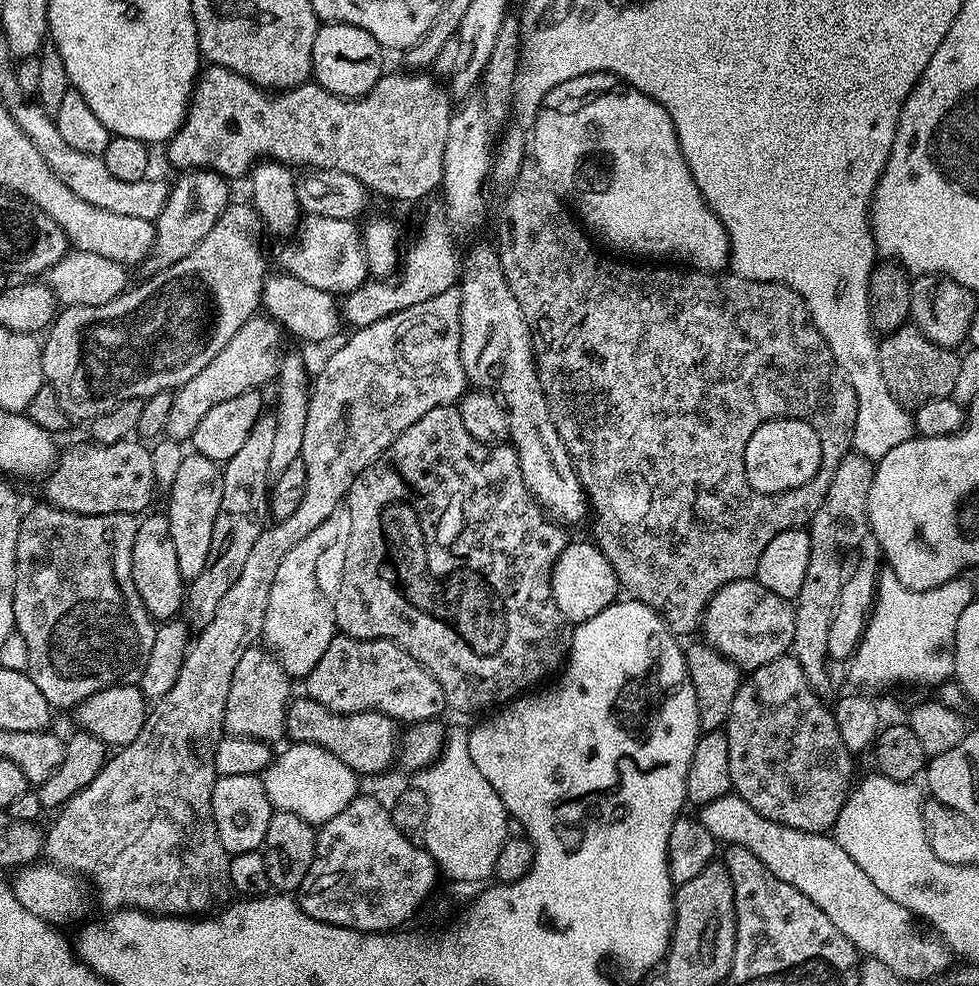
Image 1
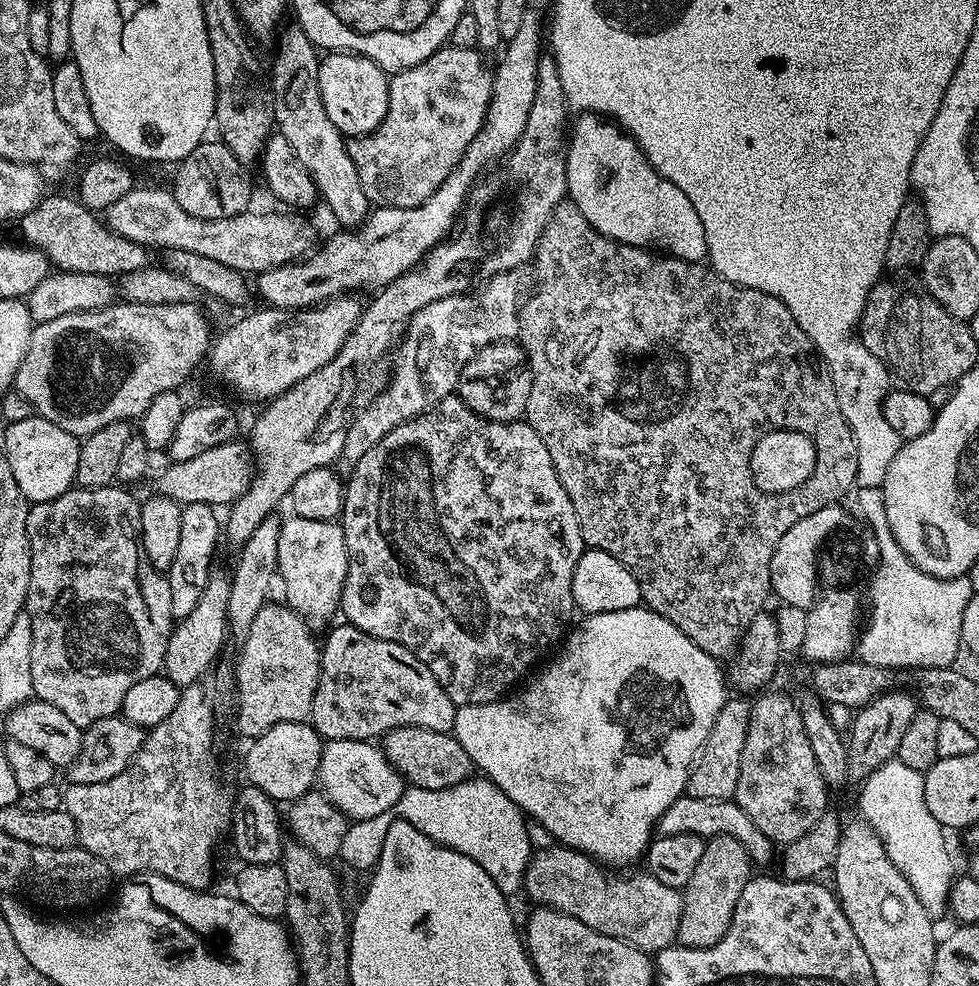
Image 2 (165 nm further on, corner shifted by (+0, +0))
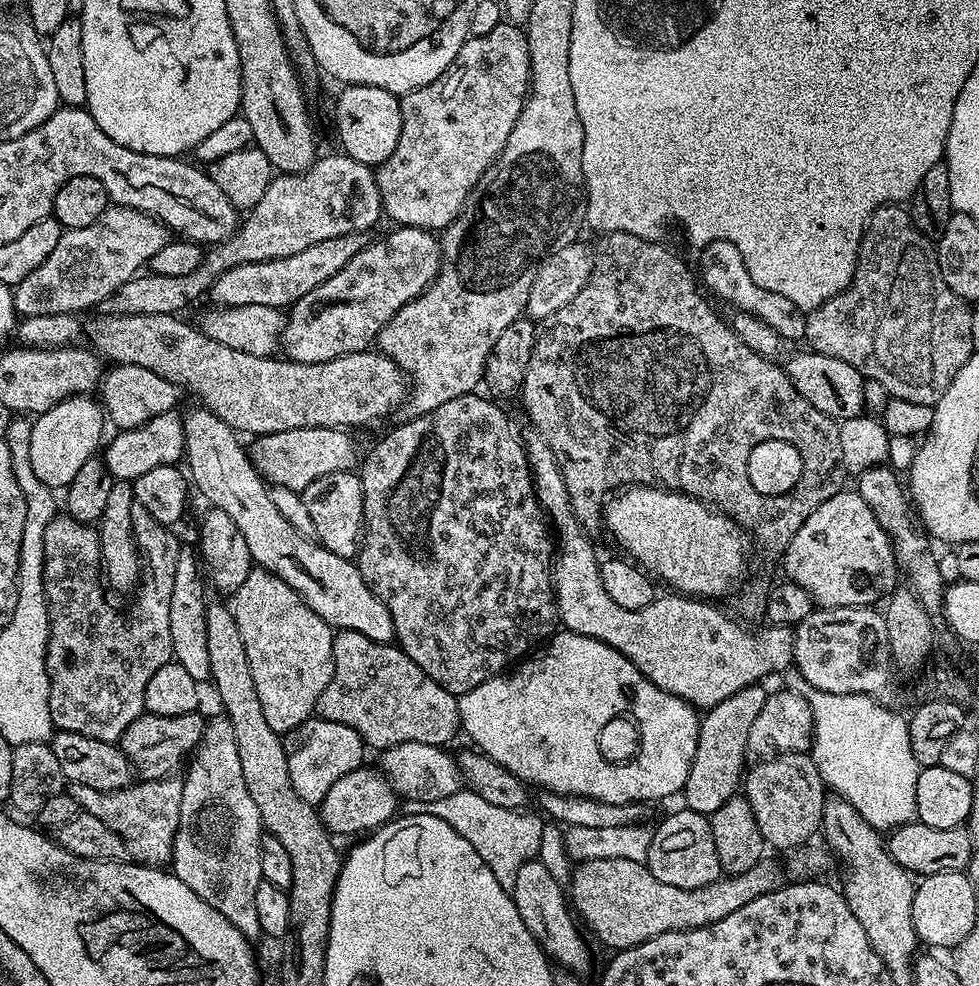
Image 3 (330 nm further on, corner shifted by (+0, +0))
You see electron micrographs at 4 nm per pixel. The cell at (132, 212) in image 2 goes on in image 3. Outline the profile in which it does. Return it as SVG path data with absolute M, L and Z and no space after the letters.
M109 206L98 218L98 222L90 222L90 226L81 228L69 228L61 231L58 238L58 246L50 250L50 258L38 266L26 278L22 278L20 284L15 285L16 311L21 317L37 316L38 314L84 314L95 306L103 305L106 298L110 298L126 281L141 271L140 268L147 265L166 246L170 239L170 229L160 220L155 220L150 214L134 208L122 208Z

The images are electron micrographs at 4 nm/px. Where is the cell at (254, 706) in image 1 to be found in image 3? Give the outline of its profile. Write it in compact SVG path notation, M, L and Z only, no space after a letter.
M256 566L250 574L246 574L246 582L231 593L230 607L234 614L234 622L238 622L238 630L242 633L242 642L246 645L246 658L250 658L250 674L254 674L254 687L258 689L258 702L262 702L262 714L269 724L270 730L287 734L302 722L306 722L315 713L316 703L326 690L330 678L334 674L334 629L327 624L282 578L265 568Z

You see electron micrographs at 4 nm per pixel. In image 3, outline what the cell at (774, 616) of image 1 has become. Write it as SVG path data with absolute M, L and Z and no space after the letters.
M535 430L523 433L522 443L524 452L528 456L528 467L532 470L532 489L536 492L536 503L542 509L549 525L554 529L555 539L558 541L558 551L554 556L554 563L550 573L552 586L556 594L556 615L559 623L569 632L577 632L595 640L606 642L614 650L618 650L643 676L654 686L674 694L685 700L697 710L707 710L722 702L722 698L730 698L739 688L747 684L761 683L771 672L777 674L793 667L792 645L793 629L788 626L767 626L757 632L744 632L740 636L740 672L724 672L724 612L715 608L715 603L705 602L700 598L693 598L683 594L657 595L650 602L650 606L642 606L642 610L626 610L626 606L618 606L610 594L606 594L606 586L602 586L600 560L588 541L589 533L580 525L574 510L570 506L569 494L562 478L562 472L550 446Z

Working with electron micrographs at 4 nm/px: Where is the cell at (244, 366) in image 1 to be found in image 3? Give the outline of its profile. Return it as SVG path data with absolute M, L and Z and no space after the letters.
M396 226L393 232L385 234L381 240L365 243L364 249L338 274L326 278L310 294L302 294L298 302L290 305L286 312L284 330L282 333L282 352L285 357L294 362L330 362L330 358L338 358L341 354L362 352L368 344L377 339L381 330L414 298L418 298L435 280L440 272L440 242L427 228L406 228Z

